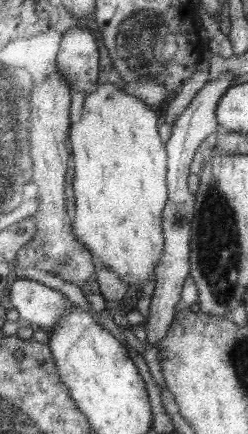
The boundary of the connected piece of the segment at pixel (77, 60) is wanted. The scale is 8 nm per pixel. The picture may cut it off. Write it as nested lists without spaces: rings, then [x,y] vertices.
[[[79,25],[69,29],[59,40],[56,70],[74,91],[87,93],[97,84],[98,51],[95,36]]]

